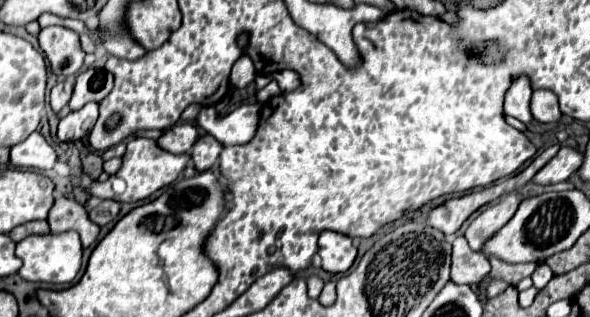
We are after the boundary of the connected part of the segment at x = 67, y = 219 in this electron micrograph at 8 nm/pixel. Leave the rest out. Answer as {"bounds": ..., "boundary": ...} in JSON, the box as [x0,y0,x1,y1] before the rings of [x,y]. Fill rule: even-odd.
{"bounds":[48,197,100,247],"boundary":[[[56,197],[54,205],[48,213],[50,233],[62,233],[62,231],[78,231],[82,245],[88,247],[96,241],[100,227],[88,219],[88,211],[84,205],[80,205],[76,199],[68,197]]]}

